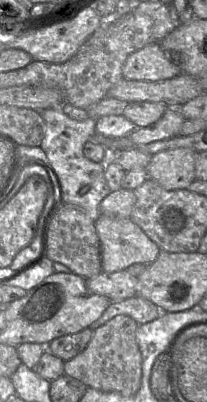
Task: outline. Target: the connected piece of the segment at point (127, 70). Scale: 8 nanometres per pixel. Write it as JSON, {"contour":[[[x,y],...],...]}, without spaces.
{"contour":[[[153,43],[131,53],[122,68],[125,79],[140,81],[159,81],[170,79],[181,74],[177,63],[159,43]]]}

